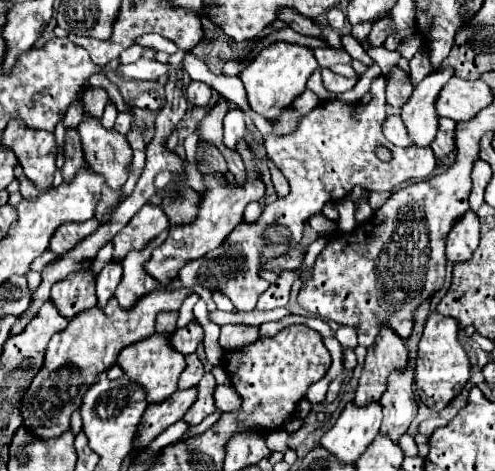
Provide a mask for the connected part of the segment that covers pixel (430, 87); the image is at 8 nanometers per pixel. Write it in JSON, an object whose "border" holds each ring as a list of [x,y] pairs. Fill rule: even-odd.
{"border":[[[444,67],[444,69],[436,71],[436,73],[430,73],[424,81],[418,83],[418,87],[414,89],[410,101],[400,109],[400,117],[402,117],[402,121],[404,121],[404,125],[406,125],[406,129],[408,129],[408,135],[414,139],[414,143],[416,143],[418,147],[428,147],[428,145],[432,143],[432,139],[436,137],[438,119],[440,119],[440,117],[438,117],[438,113],[436,113],[434,103],[436,103],[436,99],[438,99],[438,95],[440,95],[440,87],[444,87],[444,83],[448,83],[448,79],[452,79],[452,77],[454,77],[452,67]]]}

